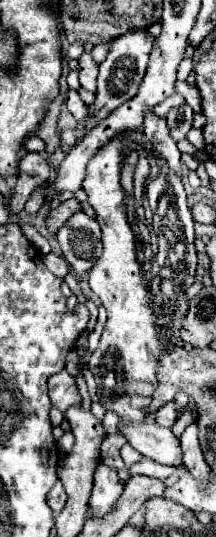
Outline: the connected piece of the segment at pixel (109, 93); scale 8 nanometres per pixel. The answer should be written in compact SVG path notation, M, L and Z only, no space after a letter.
M138 29L126 35L120 35L110 41L110 49L106 59L100 63L100 75L98 75L98 91L96 91L96 103L90 107L88 119L84 119L84 129L80 131L80 137L90 129L90 125L96 125L102 117L106 117L110 111L114 111L118 105L126 103L134 93L138 91L138 85L146 73L148 57L156 45L156 37L150 35L146 29Z

